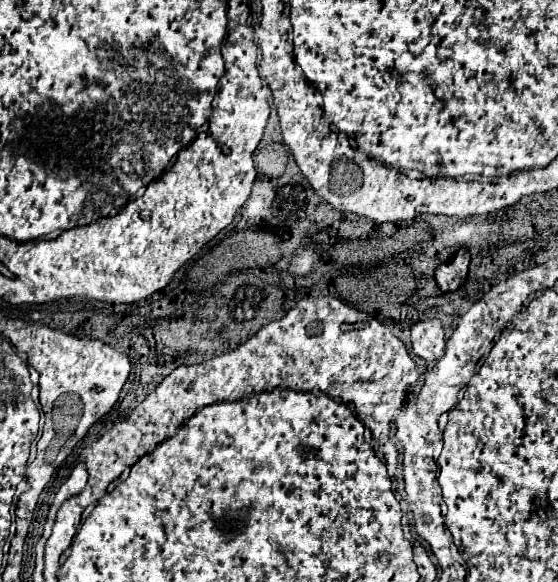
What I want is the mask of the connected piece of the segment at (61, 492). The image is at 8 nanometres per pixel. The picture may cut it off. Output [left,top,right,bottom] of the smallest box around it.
[51,462,87,512]

